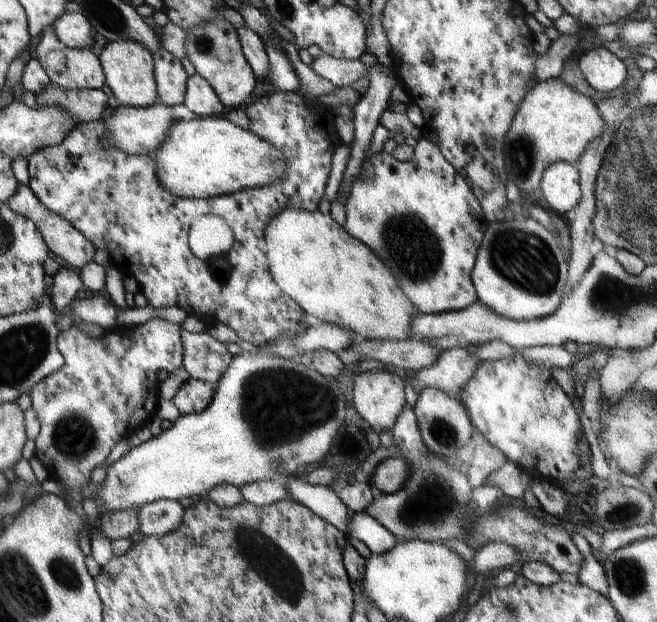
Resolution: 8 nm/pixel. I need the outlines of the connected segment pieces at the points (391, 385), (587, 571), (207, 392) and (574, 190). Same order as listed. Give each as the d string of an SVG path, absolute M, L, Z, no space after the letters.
M384 368L361 373L353 381L352 401L360 416L378 433L392 430L406 404L403 375Z
M570 533L570 535L572 542L584 557L583 567L578 575L579 583L587 586L590 590L607 596L609 586L601 557L594 552L588 541L581 534Z
M190 377L172 397L172 404L182 415L200 414L212 400L215 387L209 382Z
M565 162L546 167L539 186L551 210L561 216L572 212L582 196L577 167Z

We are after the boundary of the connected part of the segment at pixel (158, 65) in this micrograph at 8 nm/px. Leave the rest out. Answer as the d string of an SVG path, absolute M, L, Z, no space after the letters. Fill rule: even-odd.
M162 48L153 54L154 76L160 103L172 107L183 104L189 77L182 63L168 50Z

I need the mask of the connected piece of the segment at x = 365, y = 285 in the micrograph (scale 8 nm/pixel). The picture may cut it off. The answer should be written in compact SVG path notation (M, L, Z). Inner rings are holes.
M286 209L270 220L265 228L265 242L272 278L307 314L350 331L360 340L410 340L411 322L419 310L408 300L391 270L376 253L348 234L330 214L322 214L319 210Z

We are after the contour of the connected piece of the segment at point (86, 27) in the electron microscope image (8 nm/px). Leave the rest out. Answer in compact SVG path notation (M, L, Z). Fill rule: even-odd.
M65 12L53 22L58 40L71 49L90 49L96 35L95 28L82 13Z

